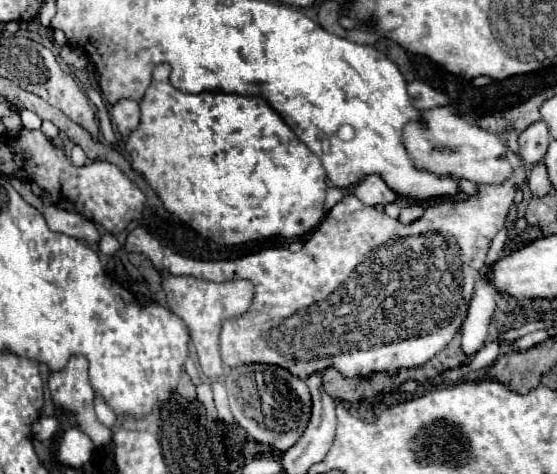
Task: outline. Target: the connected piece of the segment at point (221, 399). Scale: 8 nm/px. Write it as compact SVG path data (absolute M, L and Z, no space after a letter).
M211 383L211 389L213 389L213 397L215 397L215 407L217 407L217 417L221 421L227 421L227 423L233 423L233 417L229 413L229 401L227 401L227 391L221 383Z

